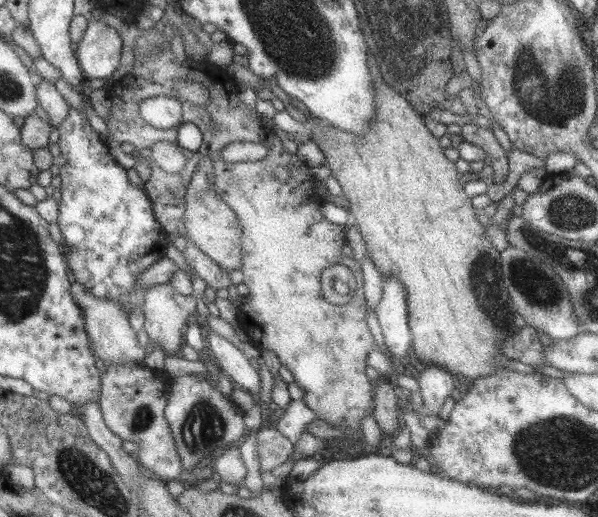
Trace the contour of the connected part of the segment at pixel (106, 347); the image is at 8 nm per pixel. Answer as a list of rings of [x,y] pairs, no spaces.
[[[78,282],[72,284],[70,290],[76,306],[82,310],[86,336],[88,336],[89,349],[92,354],[100,357],[105,366],[142,363],[150,349],[144,349],[140,346],[137,333],[130,326],[129,315],[122,310],[122,304],[110,300],[100,300],[88,294],[88,289]]]

